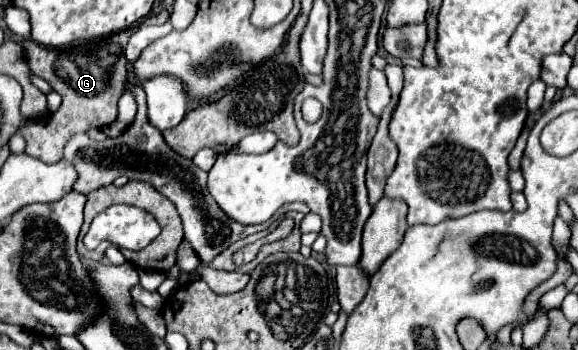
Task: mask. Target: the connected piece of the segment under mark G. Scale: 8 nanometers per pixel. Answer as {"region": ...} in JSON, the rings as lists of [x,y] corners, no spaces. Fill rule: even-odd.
{"region":[[[108,35],[64,49],[48,49],[34,41],[24,41],[22,45],[32,73],[48,81],[52,89],[62,95],[62,105],[50,117],[26,123],[20,129],[20,135],[26,139],[28,155],[44,163],[56,163],[62,157],[66,141],[74,133],[84,133],[92,127],[102,129],[104,125],[110,125],[116,119],[118,99],[124,93],[126,73],[128,73],[124,43],[118,41],[114,35],[112,37]]]}

